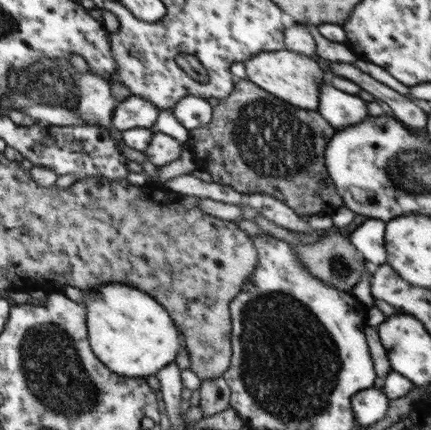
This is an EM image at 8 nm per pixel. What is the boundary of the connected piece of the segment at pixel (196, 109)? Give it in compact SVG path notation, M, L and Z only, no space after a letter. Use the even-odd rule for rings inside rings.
M196 96L182 98L172 112L176 120L189 131L208 125L214 118L214 111L209 102Z

